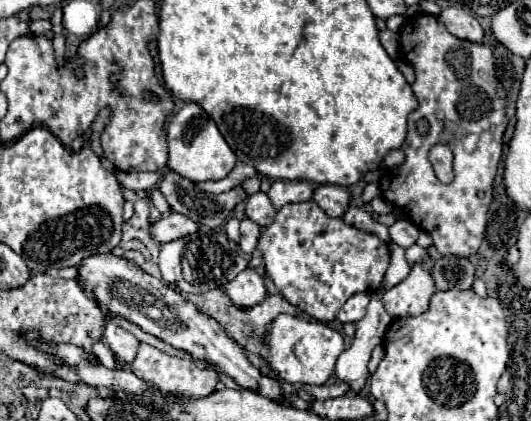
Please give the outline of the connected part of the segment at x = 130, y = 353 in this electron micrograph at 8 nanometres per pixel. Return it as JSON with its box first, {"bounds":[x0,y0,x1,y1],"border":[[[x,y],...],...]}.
{"bounds":[104,323,138,365],"border":[[[108,323],[104,329],[104,341],[108,343],[108,347],[112,349],[112,353],[120,363],[130,365],[134,361],[138,351],[138,339],[132,333],[120,329],[114,323]]]}

